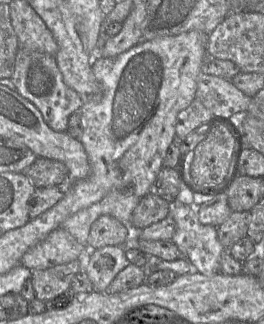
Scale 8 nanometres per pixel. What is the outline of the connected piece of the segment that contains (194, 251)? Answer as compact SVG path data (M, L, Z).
M177 200L170 203L169 216L175 221L176 229L172 242L182 252L192 265L193 270L206 276L213 276L219 273L219 264L225 248L218 239L217 227L202 224L197 215L197 208L194 204L184 205Z

